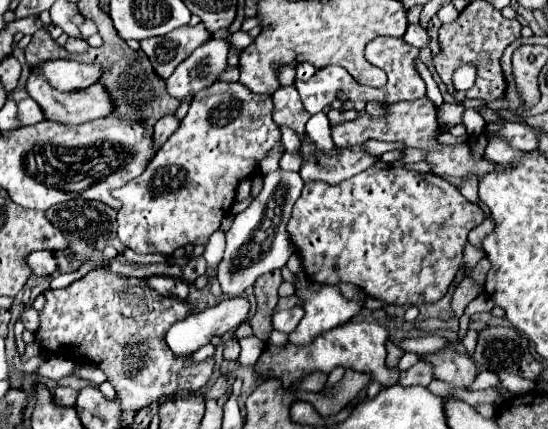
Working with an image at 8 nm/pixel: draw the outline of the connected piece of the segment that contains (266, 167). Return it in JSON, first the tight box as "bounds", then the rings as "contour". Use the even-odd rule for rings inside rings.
{"bounds":[260,142,285,175],"contour":[[[279,142],[275,148],[271,149],[269,152],[269,156],[264,158],[260,162],[260,173],[263,175],[267,175],[272,171],[276,171],[279,168],[279,161],[285,151],[284,145],[282,142]]]}

